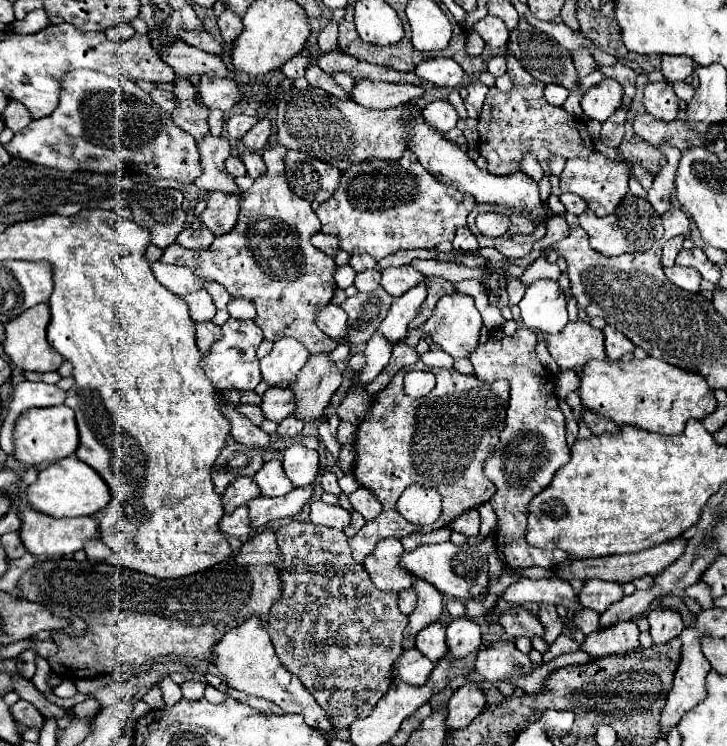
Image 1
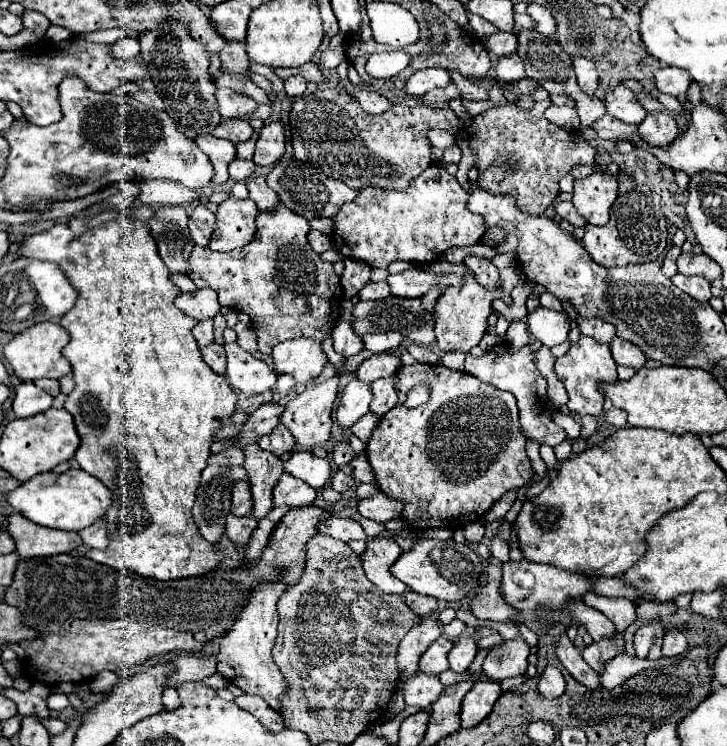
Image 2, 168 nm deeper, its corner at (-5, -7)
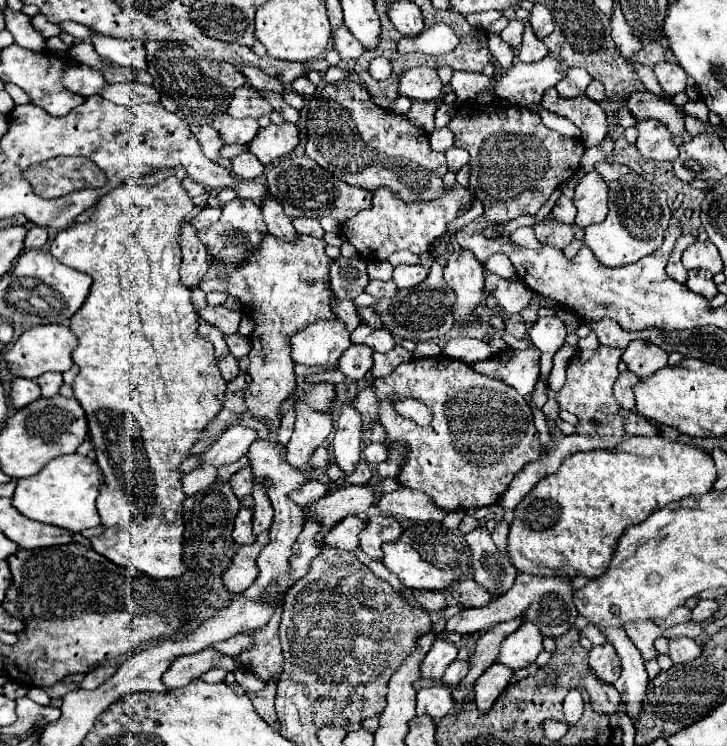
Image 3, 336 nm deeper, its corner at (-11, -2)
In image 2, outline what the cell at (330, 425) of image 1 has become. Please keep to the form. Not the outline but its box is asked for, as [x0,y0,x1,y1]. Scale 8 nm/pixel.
[333,443,357,467]

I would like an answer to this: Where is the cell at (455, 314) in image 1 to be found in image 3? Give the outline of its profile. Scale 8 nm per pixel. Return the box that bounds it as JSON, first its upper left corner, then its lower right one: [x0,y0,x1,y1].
[445,250,487,324]

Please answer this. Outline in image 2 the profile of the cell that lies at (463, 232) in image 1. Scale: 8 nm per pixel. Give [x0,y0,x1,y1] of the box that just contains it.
[465,257,501,291]

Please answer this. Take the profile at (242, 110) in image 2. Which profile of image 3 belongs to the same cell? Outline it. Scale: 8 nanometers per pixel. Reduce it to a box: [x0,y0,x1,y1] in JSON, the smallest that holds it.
[227,88,273,118]

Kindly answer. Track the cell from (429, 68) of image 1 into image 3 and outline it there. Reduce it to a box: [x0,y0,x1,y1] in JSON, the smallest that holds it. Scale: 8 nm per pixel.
[399,66,443,102]

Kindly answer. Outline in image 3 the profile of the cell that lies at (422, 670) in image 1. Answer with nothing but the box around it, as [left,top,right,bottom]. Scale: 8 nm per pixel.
[417,686,455,720]

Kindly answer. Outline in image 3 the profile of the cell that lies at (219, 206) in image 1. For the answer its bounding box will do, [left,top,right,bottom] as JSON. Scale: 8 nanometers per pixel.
[199,198,267,266]

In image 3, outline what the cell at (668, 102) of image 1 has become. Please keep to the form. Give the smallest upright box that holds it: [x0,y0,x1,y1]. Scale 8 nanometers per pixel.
[637,120,679,162]

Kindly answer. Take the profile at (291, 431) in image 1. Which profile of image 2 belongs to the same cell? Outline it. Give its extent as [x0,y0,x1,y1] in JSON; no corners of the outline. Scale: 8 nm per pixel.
[257,423,295,455]

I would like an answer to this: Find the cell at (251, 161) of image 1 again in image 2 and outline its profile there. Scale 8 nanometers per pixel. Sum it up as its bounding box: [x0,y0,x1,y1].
[245,175,279,211]

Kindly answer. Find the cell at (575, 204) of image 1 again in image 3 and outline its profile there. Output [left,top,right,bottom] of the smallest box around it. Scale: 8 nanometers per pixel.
[553,196,577,224]

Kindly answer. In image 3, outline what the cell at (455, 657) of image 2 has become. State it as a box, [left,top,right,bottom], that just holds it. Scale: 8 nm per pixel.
[443,658,469,686]

